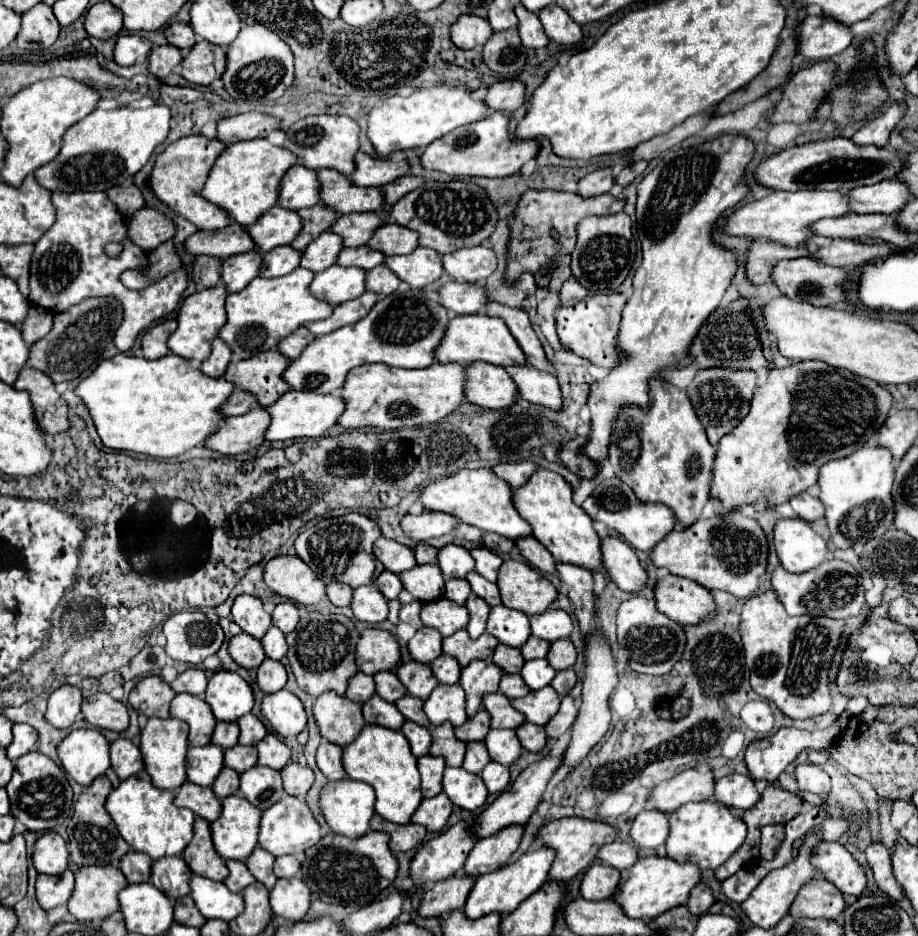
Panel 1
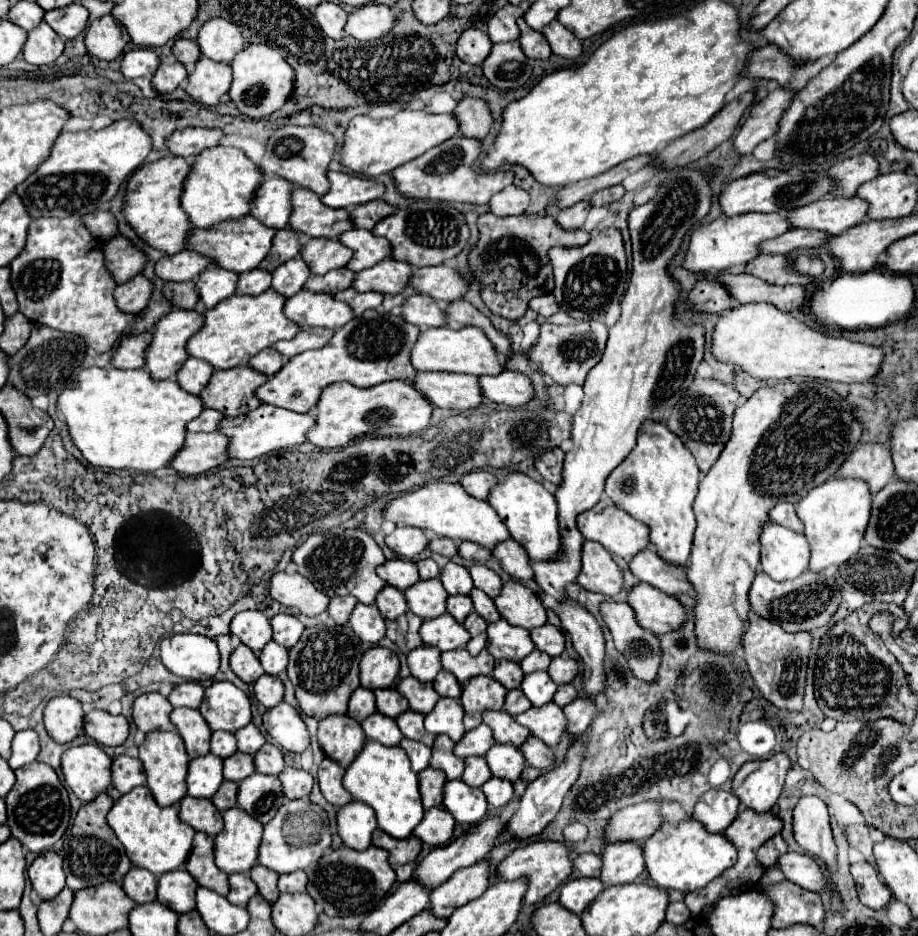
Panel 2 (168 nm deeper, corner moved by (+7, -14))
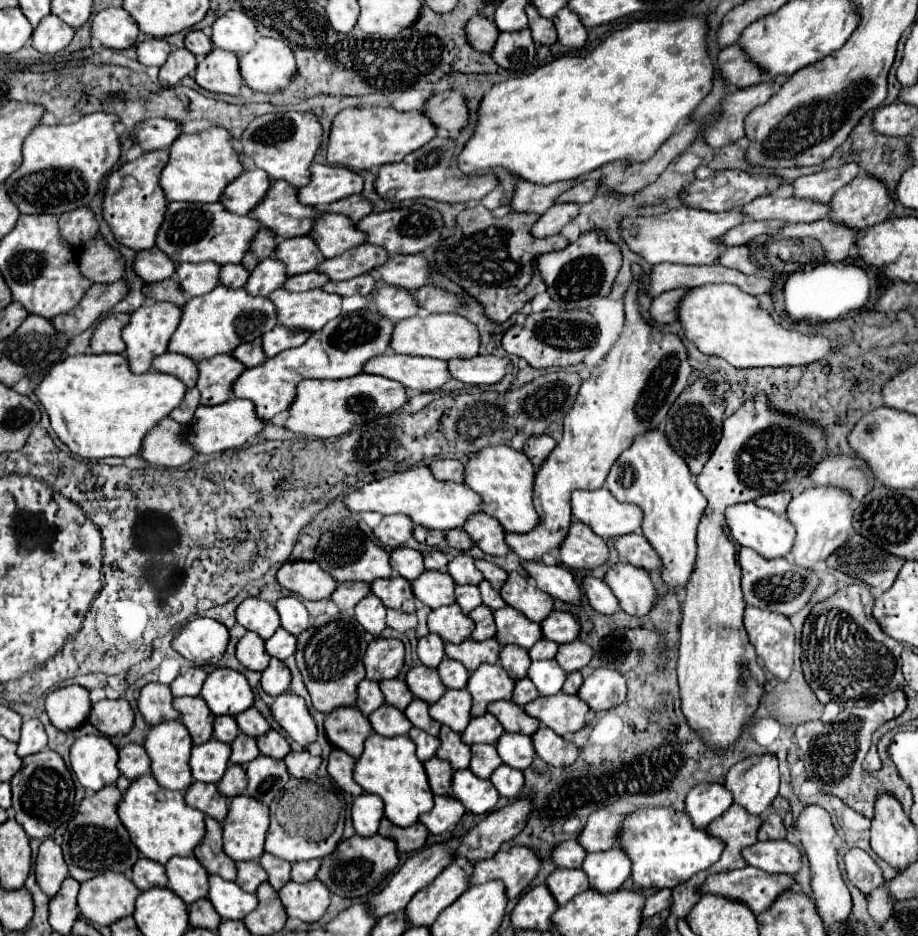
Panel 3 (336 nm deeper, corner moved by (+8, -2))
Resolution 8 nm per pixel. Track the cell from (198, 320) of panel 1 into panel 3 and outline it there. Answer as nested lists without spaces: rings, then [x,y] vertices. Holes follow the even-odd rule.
[[[145,302],[141,308],[137,308],[129,316],[129,324],[123,328],[123,342],[125,342],[125,358],[129,360],[129,370],[133,374],[143,374],[151,368],[151,362],[155,356],[167,352],[169,338],[173,330],[177,328],[177,322],[181,318],[181,310],[171,302]]]

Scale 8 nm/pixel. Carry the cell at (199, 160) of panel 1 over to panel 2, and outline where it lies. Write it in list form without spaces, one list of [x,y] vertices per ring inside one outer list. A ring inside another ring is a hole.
[[[168,154],[156,162],[144,164],[128,180],[128,192],[126,192],[126,204],[124,204],[126,220],[144,242],[148,242],[150,246],[158,250],[164,250],[166,254],[186,250],[186,230],[194,228],[180,204],[182,188],[184,188],[186,176],[190,174],[190,168],[192,168],[192,162],[188,162],[186,158]]]

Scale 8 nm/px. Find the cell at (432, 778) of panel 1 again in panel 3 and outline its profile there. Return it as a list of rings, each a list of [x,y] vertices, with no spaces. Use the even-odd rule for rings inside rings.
[[[433,756],[431,760],[425,762],[425,770],[427,770],[427,776],[429,776],[431,790],[435,794],[441,794],[441,796],[449,794],[451,778],[453,778],[453,768],[445,760]]]

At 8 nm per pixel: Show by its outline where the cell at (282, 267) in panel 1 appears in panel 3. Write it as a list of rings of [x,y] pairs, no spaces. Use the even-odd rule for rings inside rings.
[[[227,264],[227,266],[221,268],[219,284],[237,290],[237,288],[243,288],[245,286],[247,278],[249,278],[249,272],[241,264]]]

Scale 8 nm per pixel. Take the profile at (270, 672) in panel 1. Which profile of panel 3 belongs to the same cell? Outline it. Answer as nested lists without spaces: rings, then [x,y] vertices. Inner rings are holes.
[[[271,658],[271,664],[263,670],[263,678],[261,678],[261,688],[269,694],[269,696],[279,696],[283,694],[291,684],[291,672],[285,666],[285,662]]]

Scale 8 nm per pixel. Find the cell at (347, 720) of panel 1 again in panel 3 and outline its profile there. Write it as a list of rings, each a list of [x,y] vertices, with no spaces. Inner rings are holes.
[[[355,706],[337,708],[325,716],[325,732],[335,748],[345,750],[353,758],[359,758],[363,752],[363,742],[371,734],[371,724]]]

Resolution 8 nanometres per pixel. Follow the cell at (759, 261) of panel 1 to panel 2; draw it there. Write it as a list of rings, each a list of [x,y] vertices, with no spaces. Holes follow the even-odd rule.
[[[708,278],[696,284],[696,288],[688,296],[688,302],[694,306],[694,310],[702,310],[708,314],[726,312],[734,306],[730,292],[726,292],[726,284]]]

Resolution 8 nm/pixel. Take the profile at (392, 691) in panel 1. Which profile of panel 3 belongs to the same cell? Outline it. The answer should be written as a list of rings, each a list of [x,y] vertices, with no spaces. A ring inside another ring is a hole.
[[[401,678],[383,680],[381,682],[381,692],[385,696],[385,702],[399,708],[399,710],[405,710],[409,706],[409,702],[413,700],[413,694],[409,692],[405,680],[401,680]]]

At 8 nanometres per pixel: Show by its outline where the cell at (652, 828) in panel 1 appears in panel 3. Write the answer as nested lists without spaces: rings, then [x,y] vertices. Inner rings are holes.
[[[611,848],[609,852],[587,854],[581,870],[587,874],[593,890],[601,894],[611,894],[621,888],[621,884],[631,874],[631,860],[621,852],[621,848]]]

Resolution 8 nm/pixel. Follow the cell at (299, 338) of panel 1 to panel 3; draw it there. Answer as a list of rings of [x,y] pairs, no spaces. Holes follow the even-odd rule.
[[[253,340],[249,344],[241,344],[241,348],[233,350],[233,358],[239,360],[241,364],[245,364],[247,368],[259,366],[265,362],[265,354],[261,348],[261,340]]]

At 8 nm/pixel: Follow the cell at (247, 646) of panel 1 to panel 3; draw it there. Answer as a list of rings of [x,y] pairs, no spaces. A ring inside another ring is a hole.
[[[247,632],[237,644],[237,660],[255,672],[263,672],[269,666],[271,656],[265,652],[265,642],[259,634]]]

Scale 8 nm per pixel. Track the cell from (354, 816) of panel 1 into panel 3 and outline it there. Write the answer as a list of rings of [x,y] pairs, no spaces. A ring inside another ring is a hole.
[[[363,792],[353,800],[353,826],[359,836],[375,836],[383,818],[383,800],[375,794]]]

